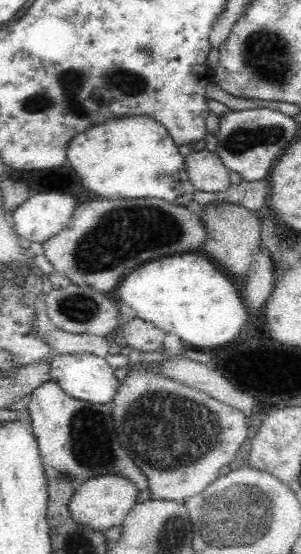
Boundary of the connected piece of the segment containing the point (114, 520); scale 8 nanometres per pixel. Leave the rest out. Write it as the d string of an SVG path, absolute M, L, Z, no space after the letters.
M105 474L105 476L91 478L91 480L75 486L67 508L73 522L95 532L104 533L106 530L120 526L129 509L135 506L137 493L133 483L125 480L122 476Z

